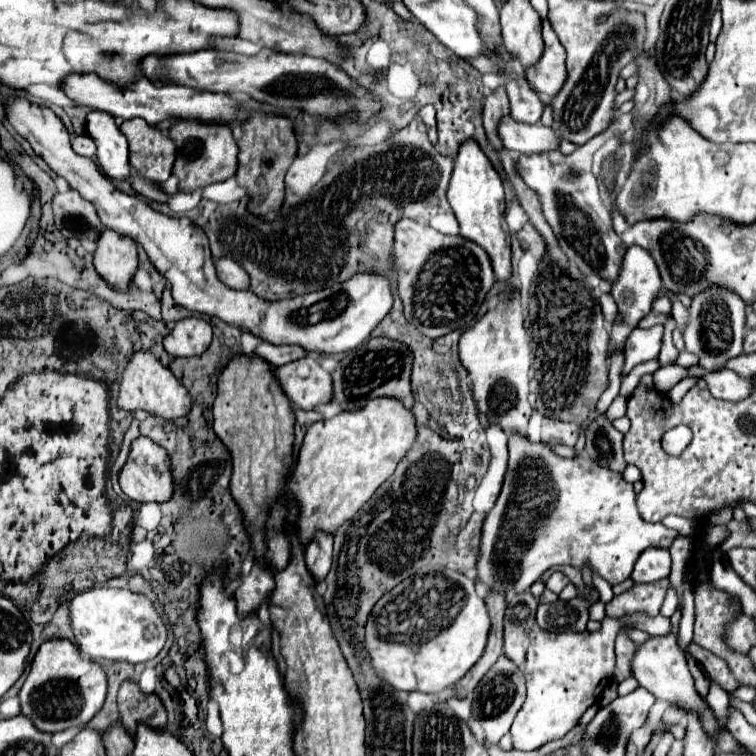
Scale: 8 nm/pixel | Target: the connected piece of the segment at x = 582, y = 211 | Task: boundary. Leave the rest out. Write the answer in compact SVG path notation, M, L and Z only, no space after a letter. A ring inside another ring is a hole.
M618 113L616 121L592 141L584 143L570 155L562 155L560 151L522 155L518 159L518 173L528 187L532 187L540 195L542 211L552 227L560 249L566 257L580 267L584 275L590 275L590 267L606 281L616 279L620 273L620 261L626 253L626 245L620 241L616 231L612 229L612 215L602 205L598 193L598 181L592 173L592 157L594 153L612 137L624 135L632 129L632 113ZM570 171L576 171L576 177L570 177Z

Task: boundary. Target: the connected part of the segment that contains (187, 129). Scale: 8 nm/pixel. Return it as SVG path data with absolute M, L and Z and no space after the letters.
M176 121L170 127L170 139L178 149L172 173L180 177L180 191L192 193L196 187L206 187L216 181L226 181L236 173L238 145L228 125L204 125L202 121Z

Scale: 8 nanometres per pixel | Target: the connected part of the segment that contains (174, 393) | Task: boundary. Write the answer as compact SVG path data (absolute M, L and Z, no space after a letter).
M134 353L126 371L122 373L120 379L120 395L118 395L118 405L126 411L146 411L150 415L158 415L164 419L180 419L188 415L188 409L192 409L192 399L188 389L172 375L168 367L164 367L152 353Z

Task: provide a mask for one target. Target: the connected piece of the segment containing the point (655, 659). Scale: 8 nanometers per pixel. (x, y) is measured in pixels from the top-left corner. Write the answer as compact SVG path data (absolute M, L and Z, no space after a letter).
M676 611L672 615L672 631L668 635L664 635L664 637L658 637L658 635L656 637L650 637L646 643L642 643L642 645L636 647L636 653L632 657L632 677L644 689L648 689L654 697L666 699L666 701L670 701L674 705L684 707L686 711L698 713L700 719L702 719L702 725L704 725L706 733L712 735L712 737L716 737L716 741L718 741L716 753L730 753L730 751L740 753L742 749L740 749L738 741L728 733L728 729L724 729L724 727L718 725L718 721L714 719L714 715L708 709L708 705L704 705L704 699L694 689L694 679L692 679L692 675L688 671L688 665L686 665L686 655L684 655L684 651L678 645L678 623L680 623L680 615L682 615L680 611Z

